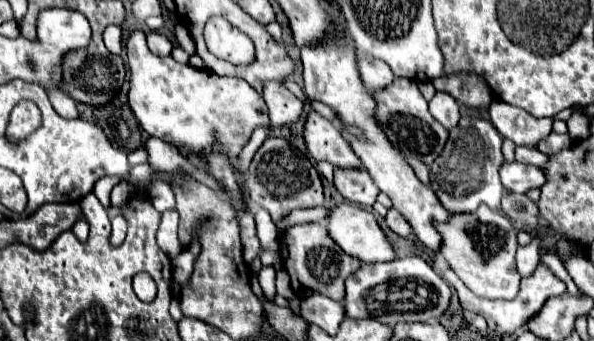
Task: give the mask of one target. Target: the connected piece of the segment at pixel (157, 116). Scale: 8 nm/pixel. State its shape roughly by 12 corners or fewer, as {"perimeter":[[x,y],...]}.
{"perimeter":[[128,33],[128,103],[194,161],[214,135],[236,157],[266,103],[246,81],[192,69]]}

